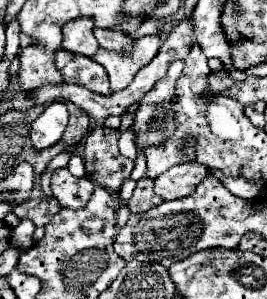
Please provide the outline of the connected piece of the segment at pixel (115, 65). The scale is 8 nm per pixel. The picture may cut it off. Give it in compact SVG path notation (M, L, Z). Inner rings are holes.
M144 36L136 42L134 50L128 54L118 54L118 52L100 48L96 52L96 56L92 56L92 60L96 60L98 64L102 64L106 68L110 90L113 93L120 92L122 88L126 88L132 82L132 78L138 74L138 70L142 70L156 56L158 48L160 48L158 36Z

